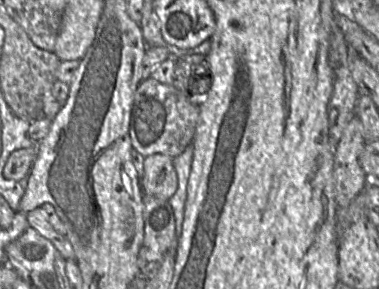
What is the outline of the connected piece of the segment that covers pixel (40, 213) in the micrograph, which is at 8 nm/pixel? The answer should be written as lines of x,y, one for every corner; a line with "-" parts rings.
49,204
29,211
27,213
29,227
48,239
65,259
74,260
74,250
70,241
64,235
64,226
60,218
52,212
53,209

